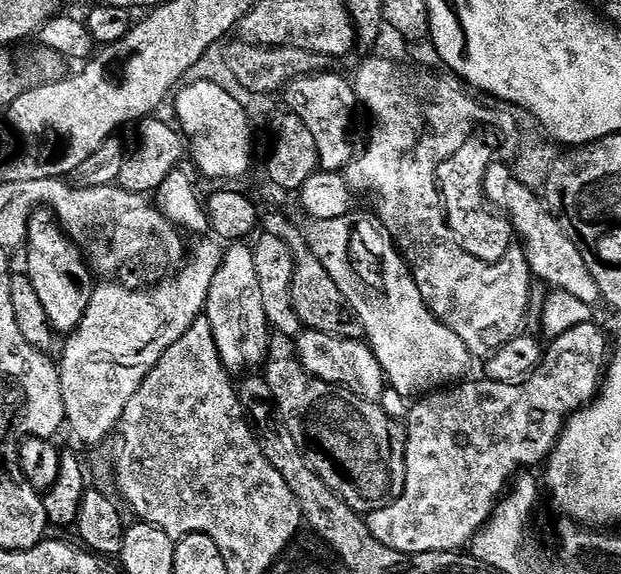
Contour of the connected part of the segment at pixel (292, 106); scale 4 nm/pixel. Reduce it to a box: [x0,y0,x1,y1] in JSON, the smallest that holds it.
[285,73,357,172]

